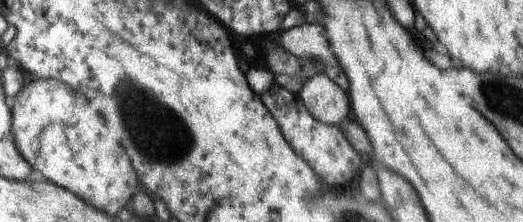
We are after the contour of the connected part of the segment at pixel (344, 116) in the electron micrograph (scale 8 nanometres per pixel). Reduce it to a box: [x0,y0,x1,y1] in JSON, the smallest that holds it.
[299,74,351,126]

